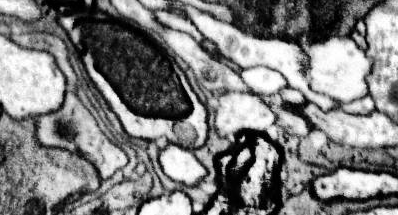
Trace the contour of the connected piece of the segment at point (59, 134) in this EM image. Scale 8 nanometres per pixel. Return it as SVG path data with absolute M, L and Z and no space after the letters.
M67 92L65 102L57 112L37 116L37 138L43 146L65 148L69 152L81 152L89 162L95 164L103 180L111 178L117 170L121 170L127 164L127 154L99 130L93 114L83 106L83 102L73 92Z

